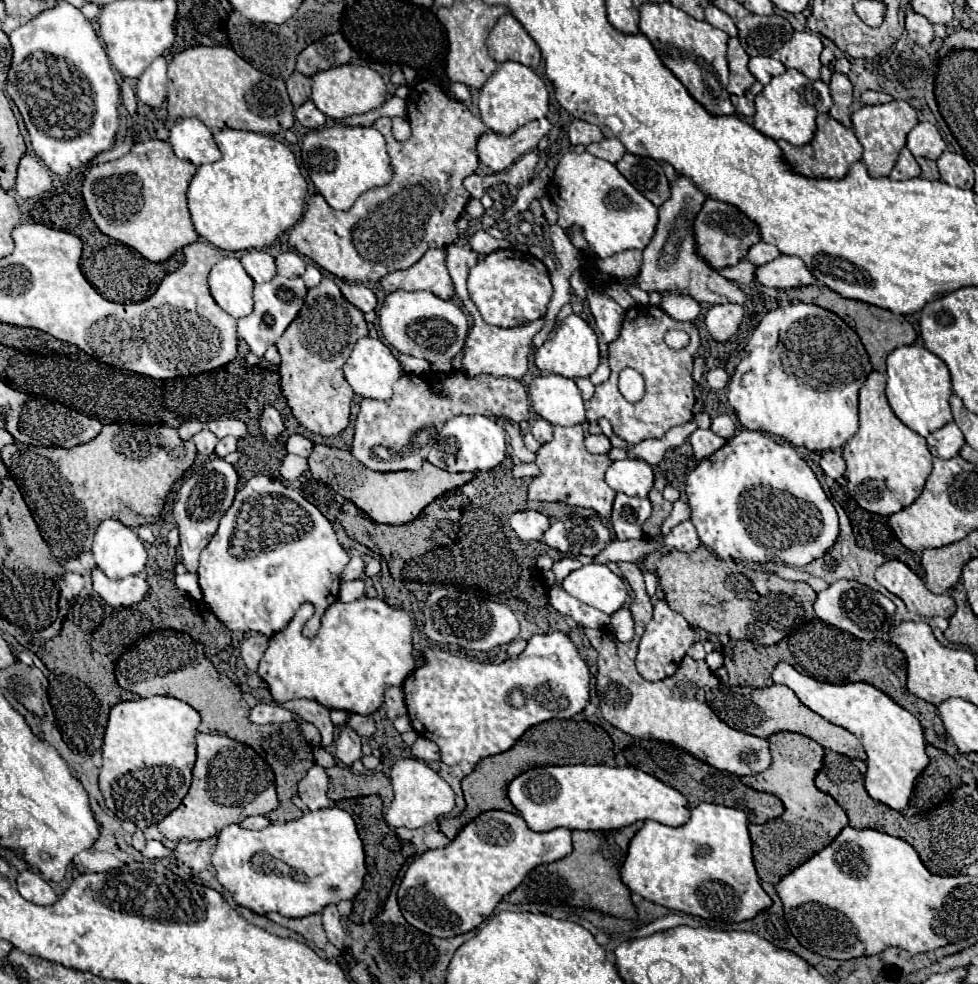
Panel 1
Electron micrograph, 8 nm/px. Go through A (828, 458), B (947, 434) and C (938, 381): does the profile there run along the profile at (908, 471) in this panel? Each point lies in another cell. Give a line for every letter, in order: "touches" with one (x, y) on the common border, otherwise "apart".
A: touches (844, 462)
B: touches (928, 447)
C: touches (894, 412)

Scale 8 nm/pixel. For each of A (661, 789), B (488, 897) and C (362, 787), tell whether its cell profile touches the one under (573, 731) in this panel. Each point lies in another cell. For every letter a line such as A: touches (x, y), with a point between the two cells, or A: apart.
A: touches (538, 766)
B: touches (481, 813)
C: apart

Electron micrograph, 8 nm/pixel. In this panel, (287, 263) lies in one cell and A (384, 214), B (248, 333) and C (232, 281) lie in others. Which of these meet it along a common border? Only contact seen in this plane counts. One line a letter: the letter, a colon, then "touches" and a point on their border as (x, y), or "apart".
A: touches (299, 254)
B: touches (288, 277)
C: apart

